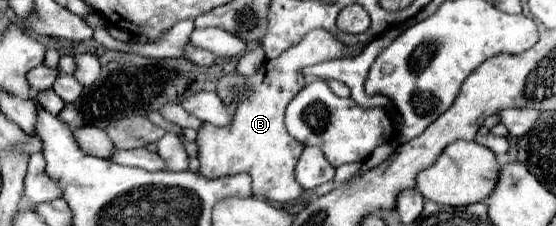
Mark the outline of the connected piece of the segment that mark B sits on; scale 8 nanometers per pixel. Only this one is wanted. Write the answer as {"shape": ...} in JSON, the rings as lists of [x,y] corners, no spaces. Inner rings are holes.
{"shape":[[[320,28],[306,34],[304,40],[292,50],[286,50],[274,60],[266,60],[260,66],[258,74],[252,78],[244,78],[236,72],[222,76],[220,82],[216,84],[216,92],[224,102],[228,104],[234,102],[232,88],[244,90],[246,96],[238,102],[238,110],[232,126],[218,128],[204,124],[204,130],[198,132],[198,146],[200,146],[198,160],[200,160],[202,176],[224,178],[246,172],[252,178],[254,196],[262,196],[270,202],[280,202],[280,204],[294,202],[298,196],[302,196],[304,188],[296,182],[294,168],[304,150],[304,144],[292,138],[284,124],[286,106],[304,84],[304,76],[300,74],[300,70],[308,64],[320,64],[336,58],[352,58],[358,56],[362,50],[364,44],[346,46],[332,32]]]}

